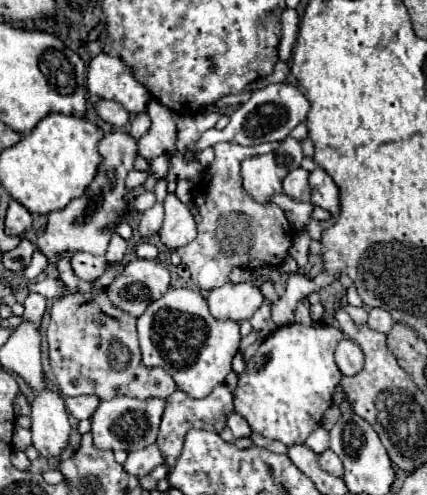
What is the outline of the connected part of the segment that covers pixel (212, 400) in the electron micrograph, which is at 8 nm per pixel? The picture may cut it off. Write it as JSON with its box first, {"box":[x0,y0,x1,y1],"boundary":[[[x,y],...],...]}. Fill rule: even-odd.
{"box":[156,384,232,468],"boundary":[[[218,384],[206,398],[190,398],[188,394],[184,394],[184,390],[176,390],[172,396],[166,398],[166,410],[162,416],[162,424],[160,424],[160,434],[156,444],[162,448],[164,452],[164,462],[174,468],[180,452],[182,452],[182,444],[184,444],[184,434],[190,428],[204,428],[204,430],[214,430],[214,432],[222,432],[224,426],[220,426],[228,412],[232,410],[232,392],[226,388],[226,384]]]}

